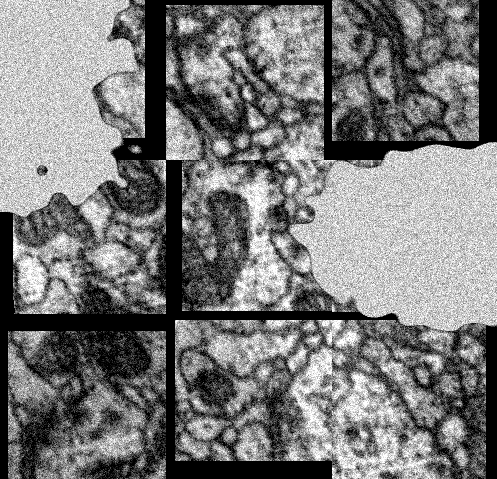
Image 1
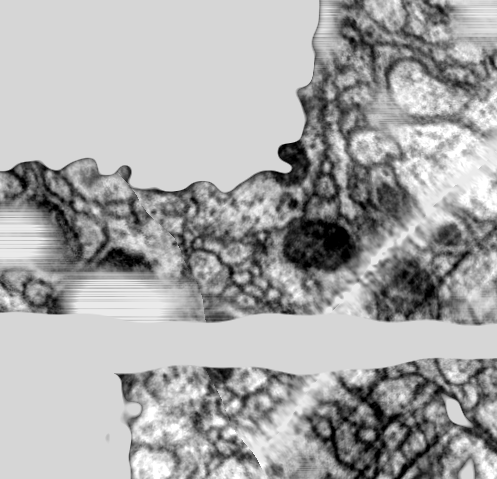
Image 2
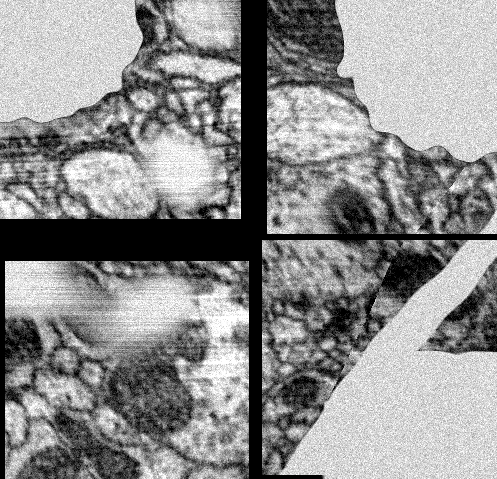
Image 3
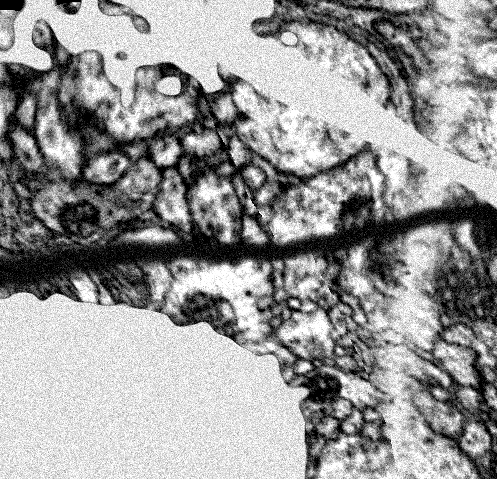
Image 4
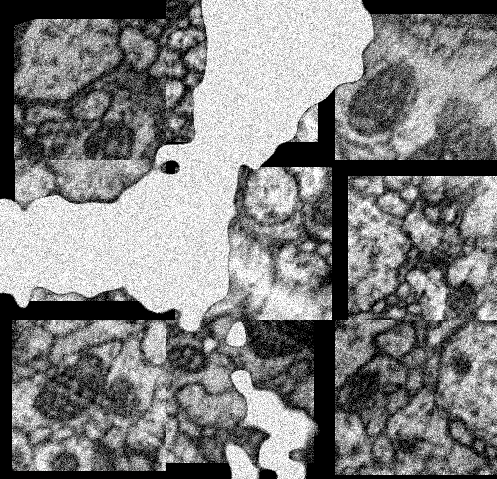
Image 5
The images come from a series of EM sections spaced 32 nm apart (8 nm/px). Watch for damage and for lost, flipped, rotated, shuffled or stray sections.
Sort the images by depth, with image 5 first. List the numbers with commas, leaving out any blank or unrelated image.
5, 1, 4, 3, 2

